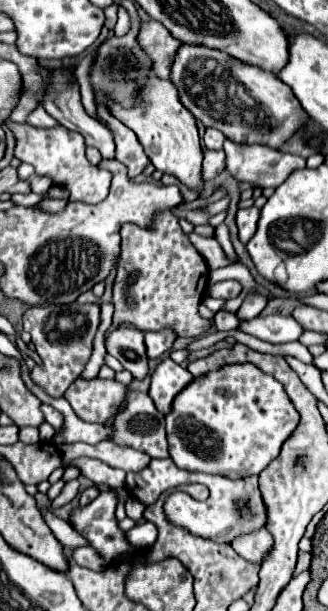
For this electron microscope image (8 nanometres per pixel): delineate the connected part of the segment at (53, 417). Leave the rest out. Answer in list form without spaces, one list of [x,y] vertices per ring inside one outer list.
[[[42,404],[42,406],[40,406],[40,410],[42,410],[42,414],[44,414],[46,422],[50,422],[54,428],[60,428],[60,426],[62,426],[64,416],[62,416],[58,410],[54,410],[50,404]]]

